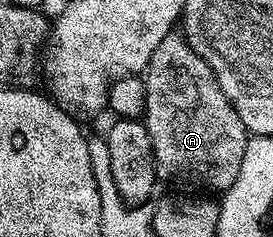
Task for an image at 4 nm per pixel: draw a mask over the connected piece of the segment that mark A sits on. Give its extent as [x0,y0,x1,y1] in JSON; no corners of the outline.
[144,30,248,194]

